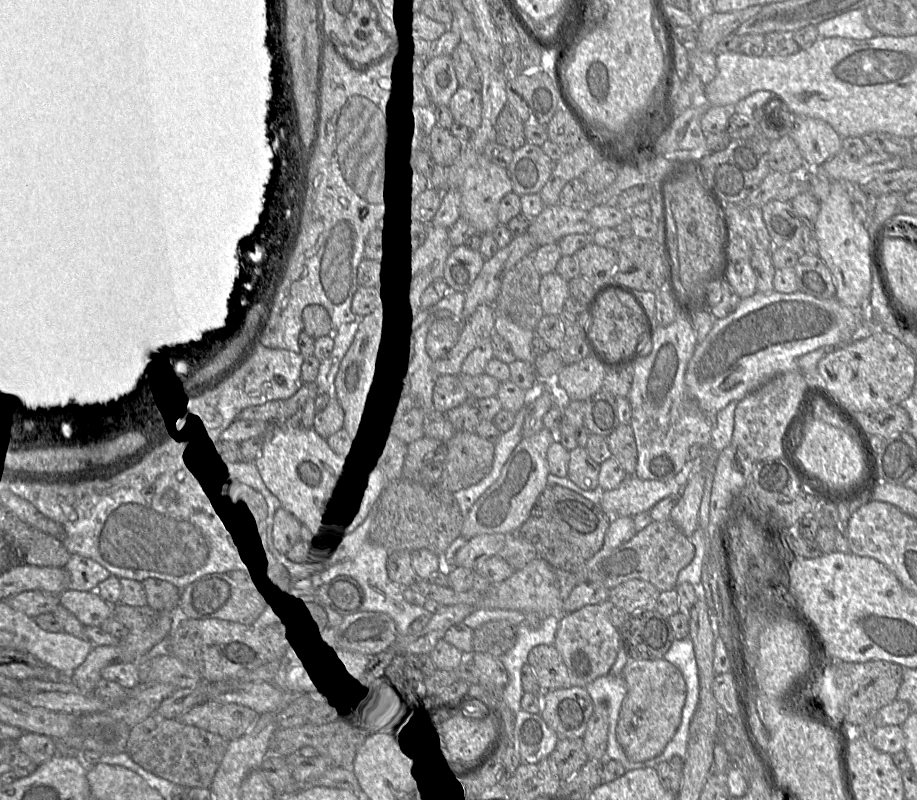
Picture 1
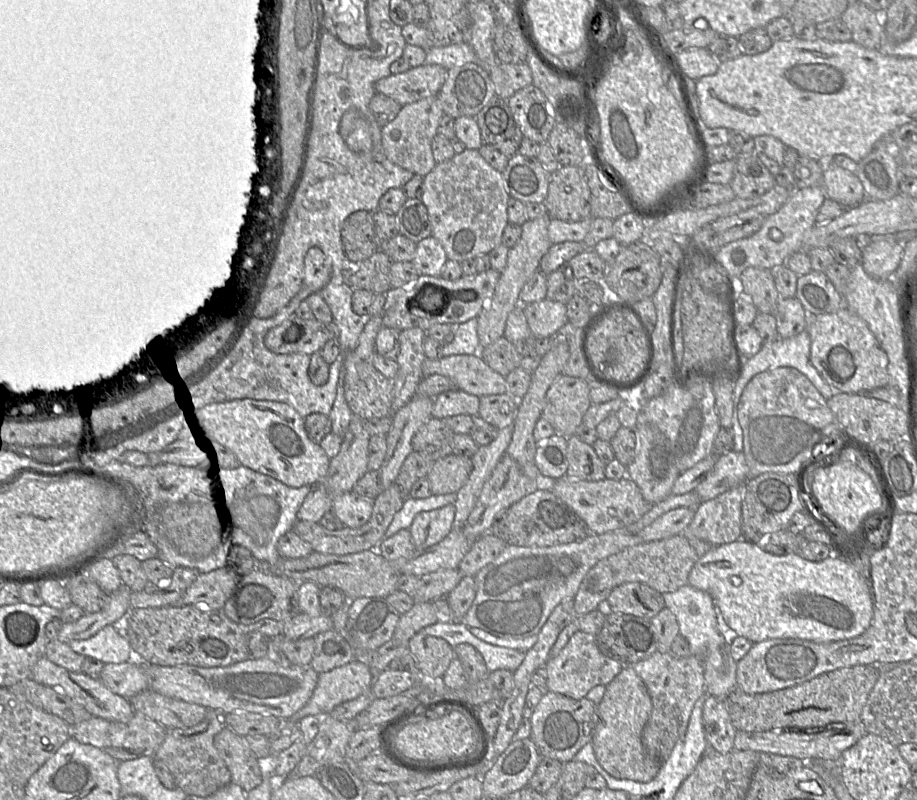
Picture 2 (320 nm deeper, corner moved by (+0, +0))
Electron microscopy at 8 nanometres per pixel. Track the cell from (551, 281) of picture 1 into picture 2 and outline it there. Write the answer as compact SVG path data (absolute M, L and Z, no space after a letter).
M548 298L523 305L523 311L533 337L550 338L568 322L566 305Z

